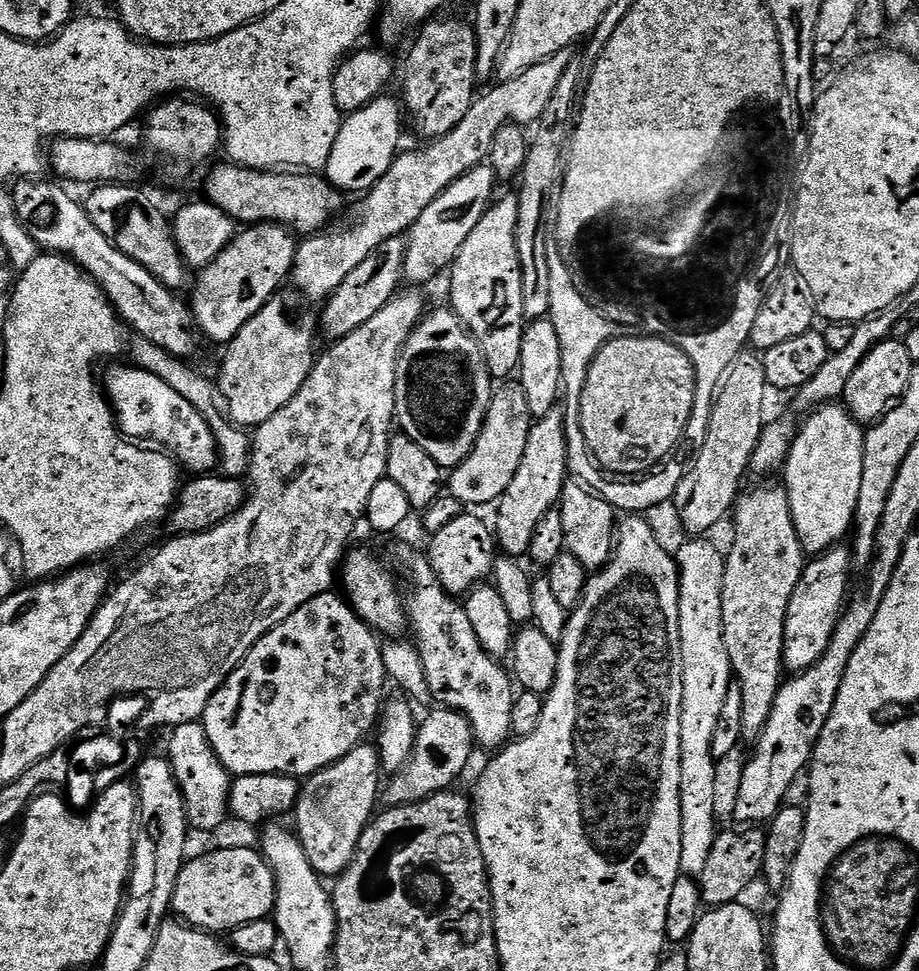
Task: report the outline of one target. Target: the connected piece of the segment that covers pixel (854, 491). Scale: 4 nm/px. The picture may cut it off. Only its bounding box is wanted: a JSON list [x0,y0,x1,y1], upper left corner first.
[782,402,865,554]

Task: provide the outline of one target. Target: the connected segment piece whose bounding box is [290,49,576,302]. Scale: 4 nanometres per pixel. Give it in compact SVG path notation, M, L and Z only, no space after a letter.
M571 49L560 51L546 62L530 67L518 78L499 81L495 85L497 88L490 89L485 96L484 93L477 95L472 101L470 110L466 110L466 118L462 118L462 122L458 122L458 126L450 134L446 134L440 140L425 143L423 145L425 148L420 148L417 152L401 151L396 161L390 166L390 170L386 170L382 179L363 197L364 204L357 206L356 213L353 214L349 224L344 224L341 228L329 227L325 231L309 235L299 241L296 261L291 270L291 283L296 283L297 290L304 292L306 299L327 301L328 297L338 290L338 286L346 282L346 274L352 273L359 264L366 262L366 258L370 258L370 254L374 254L374 250L378 250L382 242L395 236L404 236L408 229L414 226L414 222L422 218L422 210L426 210L426 206L430 206L434 198L443 194L459 176L465 176L472 168L481 167L491 157L494 138L504 129L505 124L532 126L539 123L542 113L549 106L550 99L558 88L558 83L561 82L563 74L575 58L575 53Z

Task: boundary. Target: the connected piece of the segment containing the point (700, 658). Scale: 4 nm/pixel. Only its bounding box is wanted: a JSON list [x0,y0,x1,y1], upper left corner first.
[676,538,734,878]

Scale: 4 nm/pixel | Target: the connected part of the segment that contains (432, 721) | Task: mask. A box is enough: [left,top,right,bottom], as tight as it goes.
[382,706,474,805]

